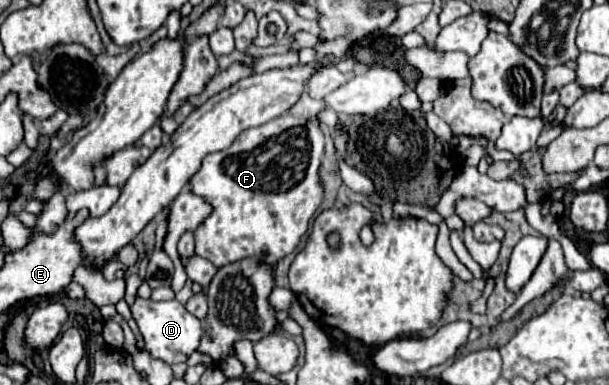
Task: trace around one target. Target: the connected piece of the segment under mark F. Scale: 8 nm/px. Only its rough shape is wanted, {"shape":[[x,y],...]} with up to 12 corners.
{"shape":[[290,113],[206,155],[216,267],[292,253],[322,203],[320,125]]}

